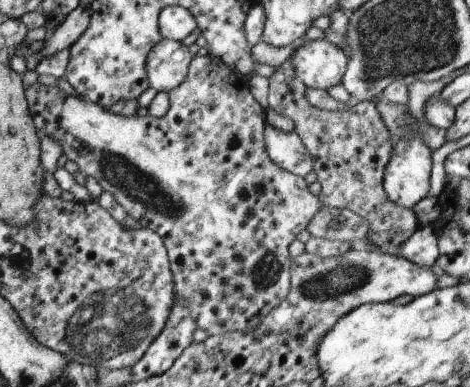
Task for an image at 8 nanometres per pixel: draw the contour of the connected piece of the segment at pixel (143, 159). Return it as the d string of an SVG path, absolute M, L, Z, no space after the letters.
M213 55L192 58L184 81L167 93L169 107L166 114L160 118L151 117L149 114L145 117L138 115L121 117L105 111L97 104L66 95L62 89L58 89L54 85L46 87L38 82L30 85L24 94L37 137L41 139L43 135L49 135L60 146L66 158L78 166L82 174L94 178L103 191L114 197L114 200L129 217L137 220L141 227L149 228L161 238L169 262L169 271L172 275L173 293L176 298L183 301L183 305L186 305L197 328L206 331L208 336L250 331L262 317L265 317L275 305L278 305L286 297L286 293L289 291L289 270L292 259L288 247L296 235L308 226L310 219L324 205L317 197L308 192L308 187L302 177L279 169L268 158L263 139L263 130L266 127L264 110L251 97L241 76L222 63L220 59Z

